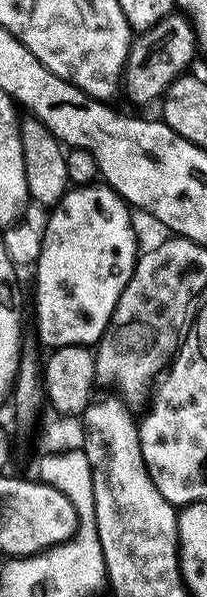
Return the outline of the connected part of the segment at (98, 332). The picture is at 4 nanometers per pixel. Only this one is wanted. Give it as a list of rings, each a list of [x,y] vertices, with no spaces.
[[[78,185],[73,189],[67,190],[59,203],[53,204],[50,216],[45,216],[44,230],[42,236],[42,252],[36,261],[38,267],[38,288],[34,291],[34,307],[38,310],[38,335],[47,343],[47,348],[57,349],[60,347],[86,347],[87,345],[97,344],[106,331],[106,326],[110,324],[112,313],[116,309],[116,301],[120,301],[120,293],[128,285],[128,281],[134,272],[134,264],[140,254],[140,246],[134,240],[134,223],[130,220],[131,208],[125,199],[113,191],[111,187],[105,185]]]

